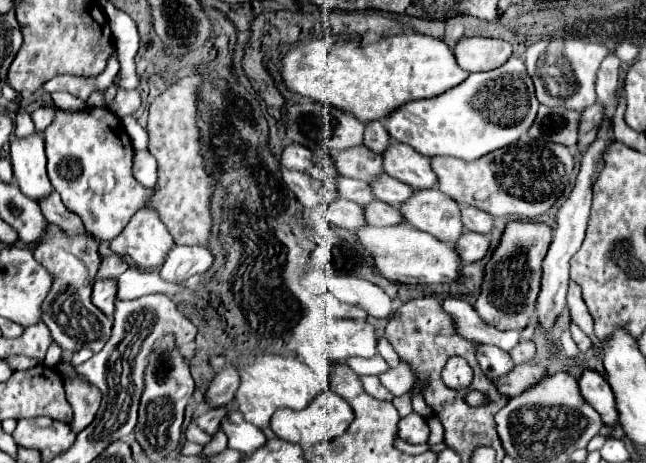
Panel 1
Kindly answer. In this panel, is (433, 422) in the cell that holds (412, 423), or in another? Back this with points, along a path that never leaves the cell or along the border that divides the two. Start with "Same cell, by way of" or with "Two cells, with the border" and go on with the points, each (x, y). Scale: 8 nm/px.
Two cells, with the border (427, 419), (427, 424), (430, 429), (428, 444)

